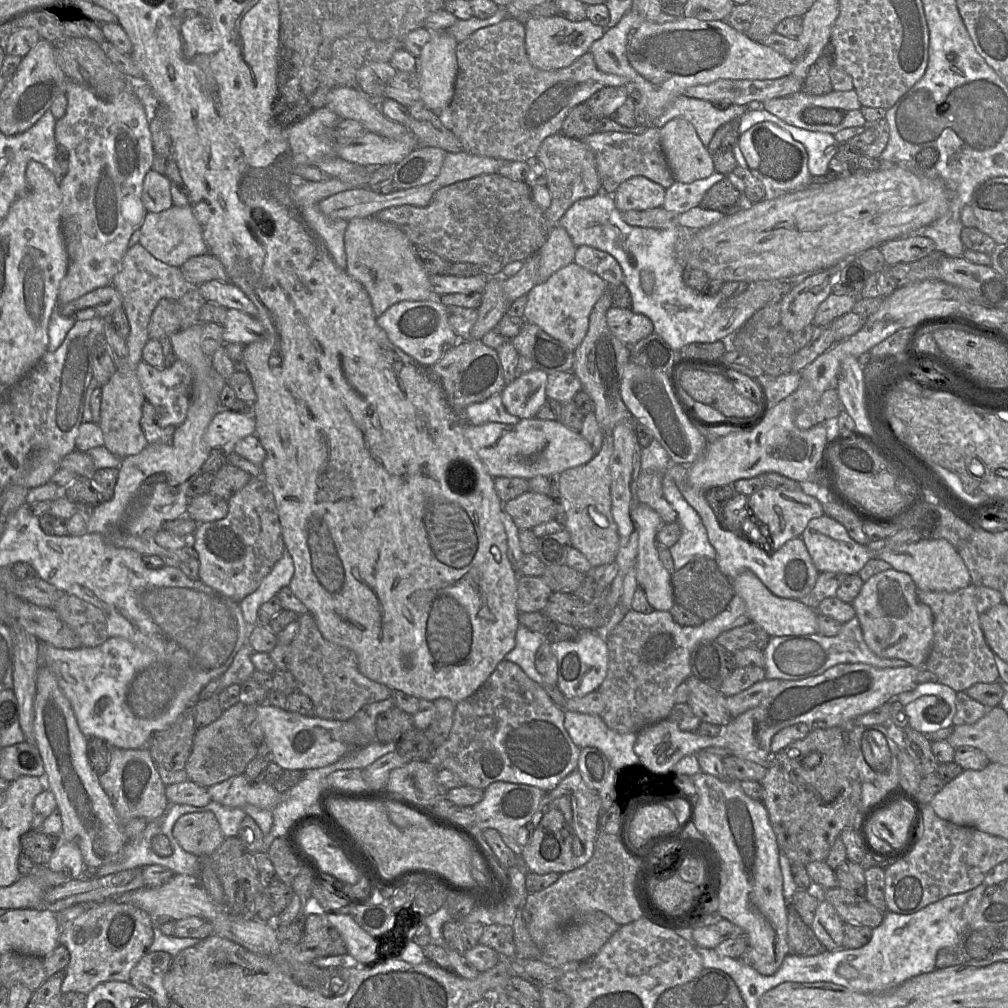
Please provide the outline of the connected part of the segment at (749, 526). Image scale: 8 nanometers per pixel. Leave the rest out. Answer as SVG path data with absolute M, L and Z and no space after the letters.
M735 493L724 509L724 527L755 545L761 538L760 529L765 529L765 524L750 508L749 497Z

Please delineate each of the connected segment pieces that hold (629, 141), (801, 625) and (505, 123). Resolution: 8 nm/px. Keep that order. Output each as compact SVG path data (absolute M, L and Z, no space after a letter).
M647 126L644 133L634 135L619 132L595 132L583 140L593 151L602 191L613 196L617 188L632 177L642 176L668 189L675 179L666 160L660 129Z
M750 570L732 579L736 595L745 602L751 622L761 626L771 637L801 636L818 633L817 611L797 599L781 598L774 595Z
M507 17L497 24L481 28L472 33L464 41L458 43L456 47L456 58L458 73L455 81L454 96L450 104L437 114L438 118L440 119L441 123L447 129L451 130L460 140L463 151L473 155L492 157L506 161L520 161L529 163L535 161L536 153L540 148L542 142L547 137L561 132L564 120L574 107L587 102L591 96L593 96L595 93L603 88L630 85L629 81L622 76L605 73L599 70L595 63L593 55L589 51L583 56L579 57L572 65L566 68L545 71L533 66L530 63L526 53L524 24L512 17Z

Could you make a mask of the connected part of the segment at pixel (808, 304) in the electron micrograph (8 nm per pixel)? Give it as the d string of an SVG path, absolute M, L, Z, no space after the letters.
M839 262L794 282L781 299L780 325L794 333L812 323L817 308L832 293L842 267L843 262Z

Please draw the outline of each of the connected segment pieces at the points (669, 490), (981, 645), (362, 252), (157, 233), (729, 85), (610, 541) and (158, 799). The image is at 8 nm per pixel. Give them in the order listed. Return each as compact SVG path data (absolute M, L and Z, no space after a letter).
M665 474L663 478L663 494L677 512L676 521L682 529L680 539L669 548L674 570L679 570L697 556L715 560L716 550L709 542L707 530L699 514L682 496L669 474Z
M972 583L955 592L918 590L918 599L930 607L933 617L933 642L924 668L933 672L938 682L956 692L966 692L978 683L999 681L994 653L985 640L977 611L977 586Z
M375 216L353 218L347 224L344 247L347 263L345 270L367 291L376 317L401 301L442 296L432 290L430 274L419 262L416 246L395 225L383 222Z
M172 205L171 208L162 212L147 212L140 228L139 244L157 260L176 267L182 266L191 257L209 252L201 225L194 216L190 205L185 207Z
M792 74L772 80L720 79L688 88L684 96L701 99L718 108L729 105L760 107L767 100L803 91L803 81Z
M604 433L601 449L589 462L560 473L559 492L566 514L564 529L570 534L572 546L578 549L593 567L615 561L619 549L619 535L612 516L610 495L612 453L612 434Z
M112 747L109 766L99 776L102 788L110 798L118 817L125 823L133 818L156 820L163 815L168 805L163 784L156 763L147 747L121 749Z

